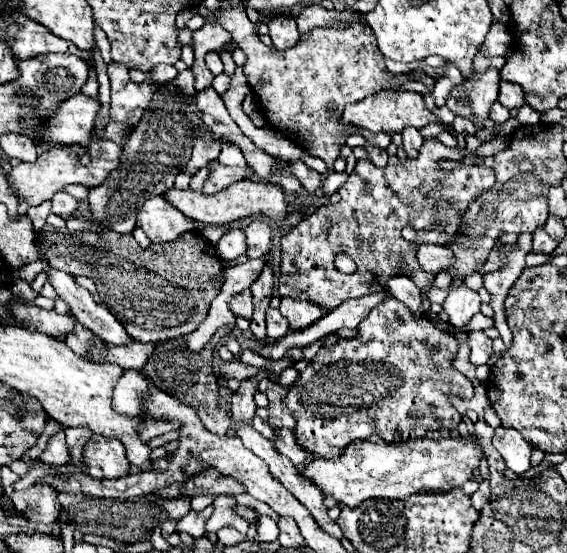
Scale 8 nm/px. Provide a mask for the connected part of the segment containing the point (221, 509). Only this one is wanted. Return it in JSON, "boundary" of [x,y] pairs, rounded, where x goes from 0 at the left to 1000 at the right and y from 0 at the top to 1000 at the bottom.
{"boundary":[[[384,895],[377,902],[377,928],[374,935],[367,939],[363,946],[363,960],[384,960],[392,953],[416,953],[420,960],[434,964],[437,960],[437,946],[430,946],[427,935],[416,935],[413,928],[413,917],[416,917],[416,902],[413,899],[402,899],[402,895]]]}

